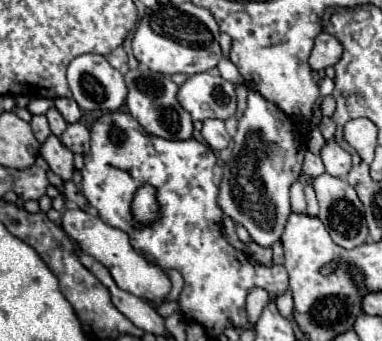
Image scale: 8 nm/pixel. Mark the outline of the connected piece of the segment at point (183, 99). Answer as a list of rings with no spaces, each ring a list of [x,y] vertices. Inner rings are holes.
[[[207,72],[189,76],[187,82],[179,88],[177,98],[181,106],[193,116],[193,120],[201,122],[207,118],[227,120],[235,114],[237,108],[237,94],[233,84]],[[207,110],[213,112],[213,116],[207,116]]]

